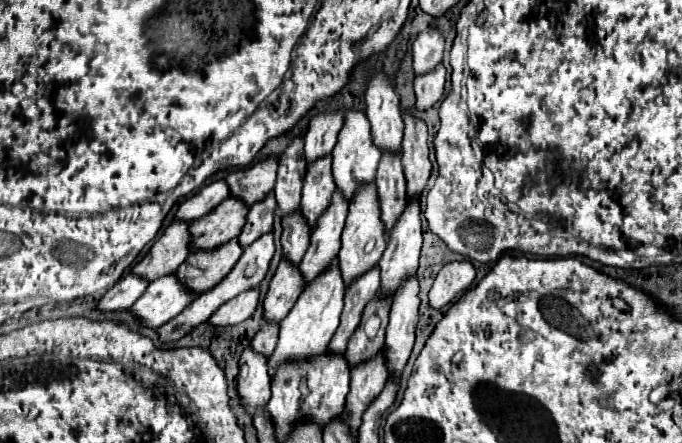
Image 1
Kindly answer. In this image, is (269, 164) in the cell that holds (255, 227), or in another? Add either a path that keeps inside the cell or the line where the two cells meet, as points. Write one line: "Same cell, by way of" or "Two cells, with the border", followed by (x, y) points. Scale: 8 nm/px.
Two cells, with the border (249, 207), (252, 206), (252, 204), (258, 203), (260, 200), (265, 199), (265, 197), (269, 195), (271, 191), (273, 191)

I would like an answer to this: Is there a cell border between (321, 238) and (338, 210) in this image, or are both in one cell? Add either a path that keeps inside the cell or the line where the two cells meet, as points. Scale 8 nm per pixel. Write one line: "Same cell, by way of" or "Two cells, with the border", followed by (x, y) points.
Same cell, by way of (330, 212)

